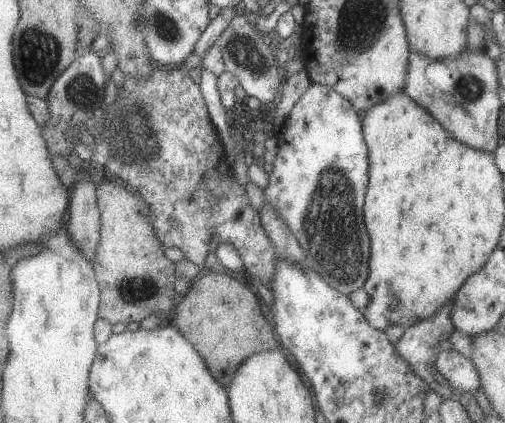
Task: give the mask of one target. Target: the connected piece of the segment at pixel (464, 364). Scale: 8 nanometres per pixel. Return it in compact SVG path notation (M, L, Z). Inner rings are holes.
M443 350L436 359L439 373L450 383L454 391L475 395L482 389L480 375L471 359L459 351Z

